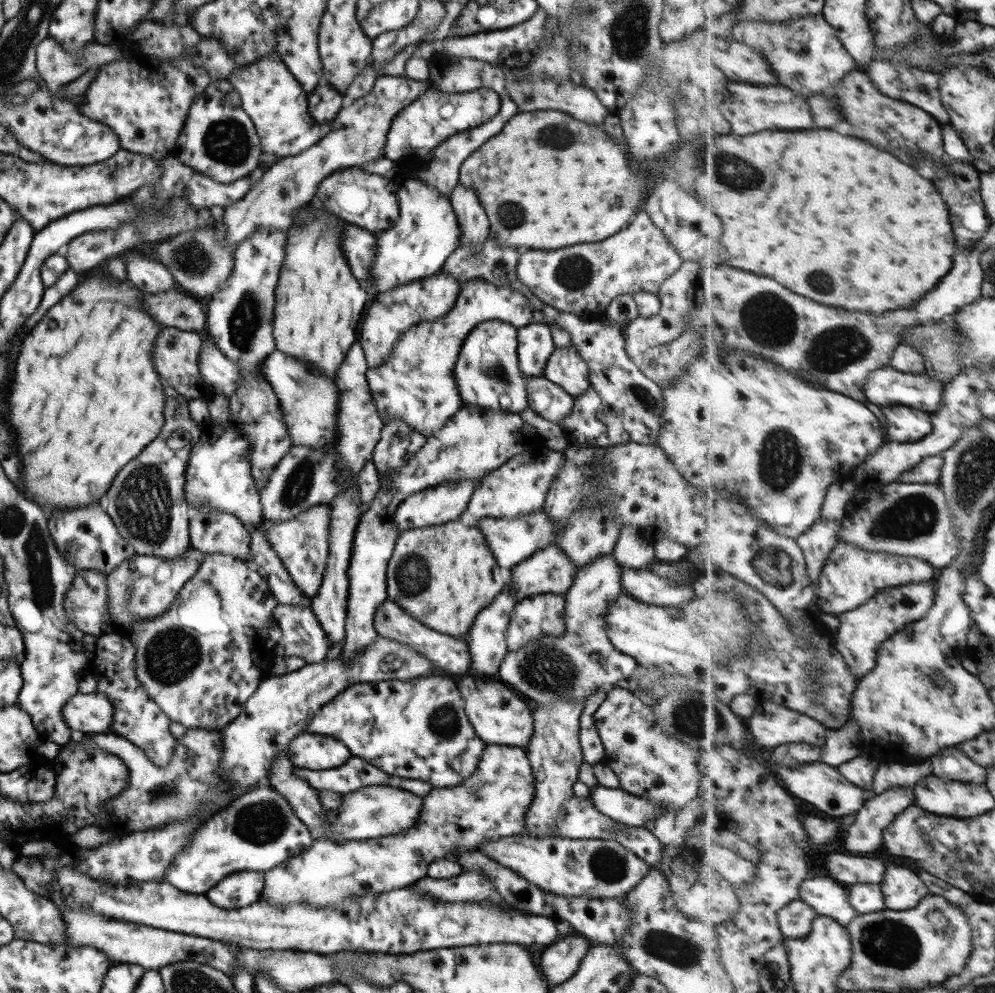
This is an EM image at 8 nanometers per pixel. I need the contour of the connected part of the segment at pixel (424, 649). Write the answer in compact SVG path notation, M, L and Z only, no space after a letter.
M389 598L376 608L374 628L378 635L384 635L384 637L394 639L400 643L406 643L408 647L412 647L423 657L428 657L438 668L454 672L454 674L456 672L466 672L466 670L470 669L472 657L470 657L470 649L468 649L466 637L442 634L424 626L424 624L412 618L402 607Z

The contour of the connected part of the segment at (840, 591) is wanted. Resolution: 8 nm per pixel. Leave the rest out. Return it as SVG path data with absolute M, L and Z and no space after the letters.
M842 542L834 549L822 573L818 585L821 594L820 606L828 614L839 616L848 610L860 608L884 589L932 580L934 576L938 576L936 567L924 558L878 552Z

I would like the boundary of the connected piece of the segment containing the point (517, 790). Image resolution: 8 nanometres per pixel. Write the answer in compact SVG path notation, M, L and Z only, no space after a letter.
M487 744L482 751L477 769L457 785L458 790L446 788L433 789L424 798L424 806L420 818L408 831L396 835L374 837L374 840L334 842L334 840L316 839L308 849L298 856L289 858L281 865L263 872L264 890L262 900L268 900L284 909L292 903L308 903L317 908L329 908L336 904L344 906L348 900L360 900L367 897L368 892L385 893L401 889L427 876L428 864L438 858L444 858L462 850L480 850L482 844L494 838L506 838L523 834L526 812L534 794L536 779L530 766L530 760L522 747Z

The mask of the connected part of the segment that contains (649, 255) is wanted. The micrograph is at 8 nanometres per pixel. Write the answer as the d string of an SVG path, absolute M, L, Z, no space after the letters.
M640 212L634 224L630 224L626 230L620 230L612 238L596 242L596 246L582 244L582 246L568 246L562 250L522 250L516 266L516 275L547 305L574 315L595 318L602 316L606 307L617 296L634 295L640 291L657 293L660 284L681 268L683 262L683 258L669 243L662 230L652 223L646 212Z

